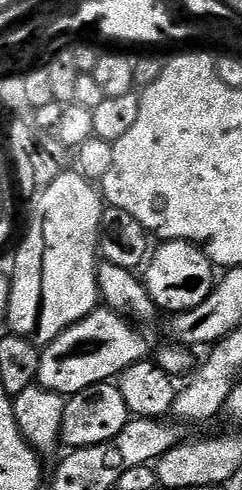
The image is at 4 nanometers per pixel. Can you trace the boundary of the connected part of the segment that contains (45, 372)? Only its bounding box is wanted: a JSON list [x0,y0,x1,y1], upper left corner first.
[36,307,149,395]

